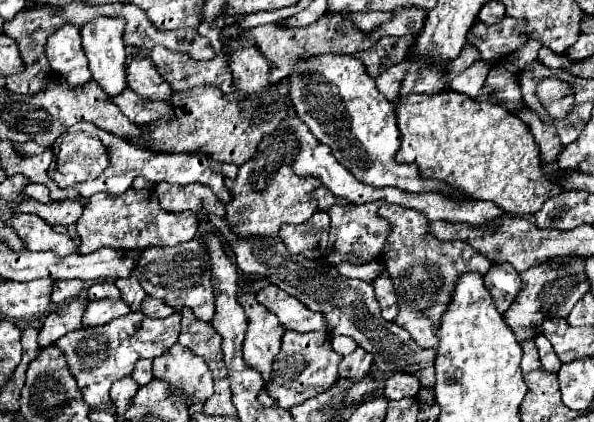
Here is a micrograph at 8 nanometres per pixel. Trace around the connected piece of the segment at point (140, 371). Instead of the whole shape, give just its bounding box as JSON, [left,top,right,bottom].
[133,359,153,387]

